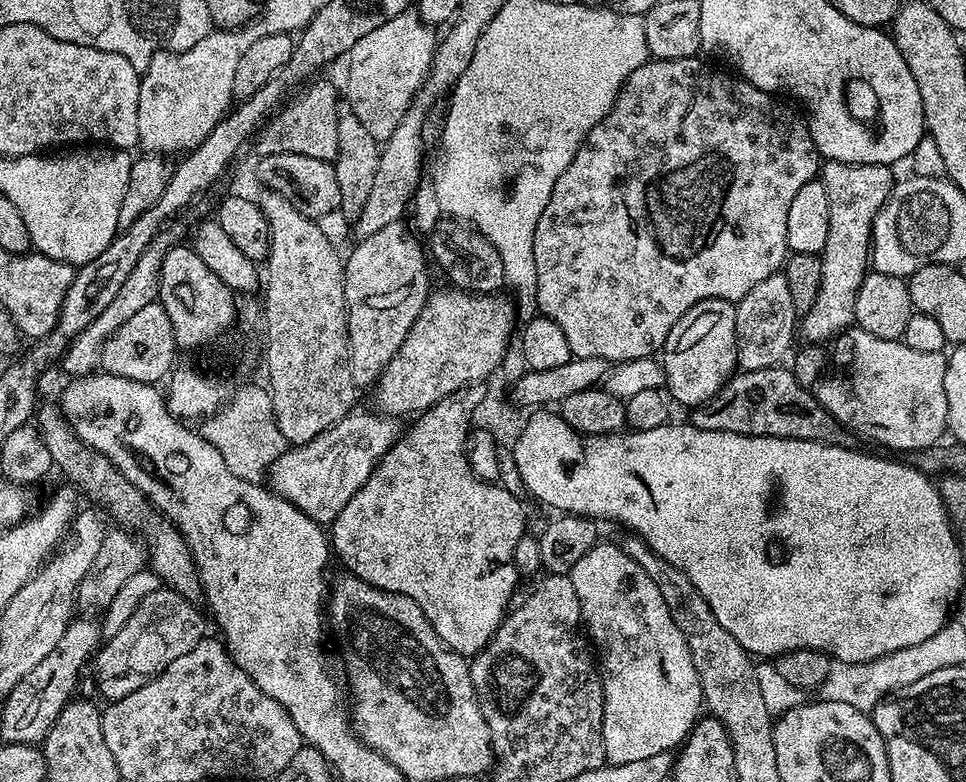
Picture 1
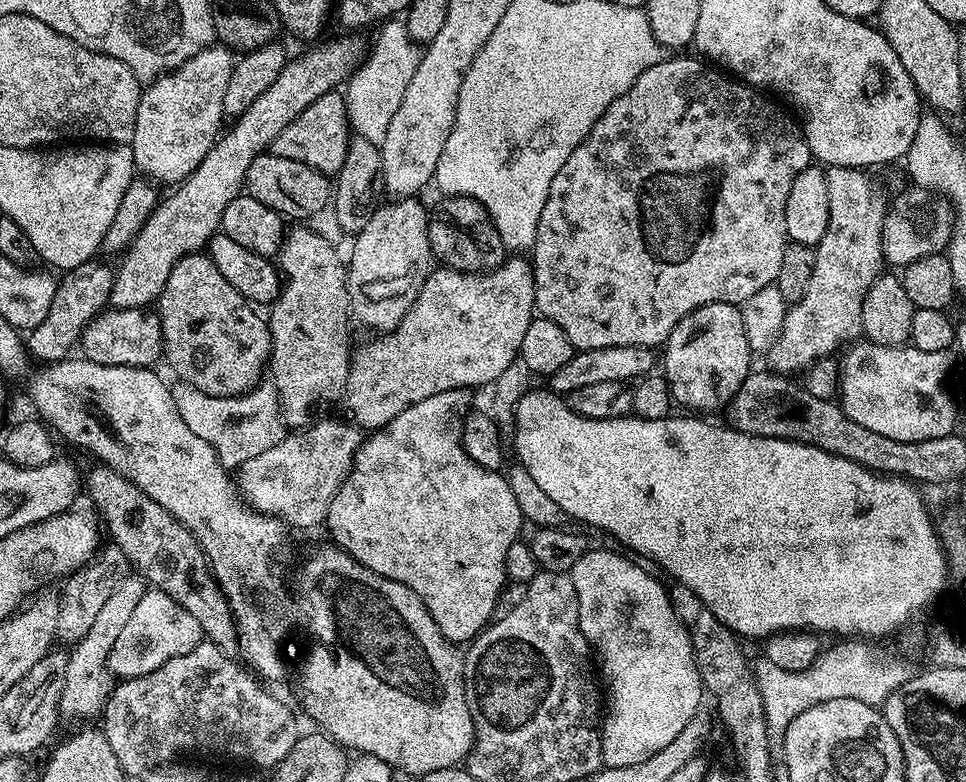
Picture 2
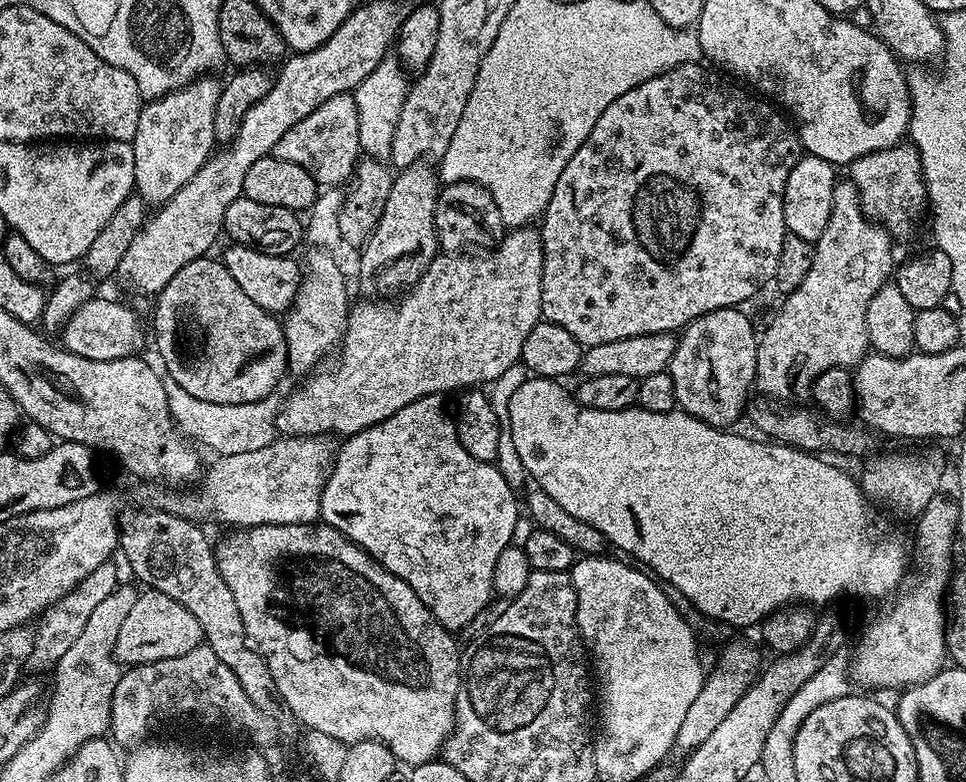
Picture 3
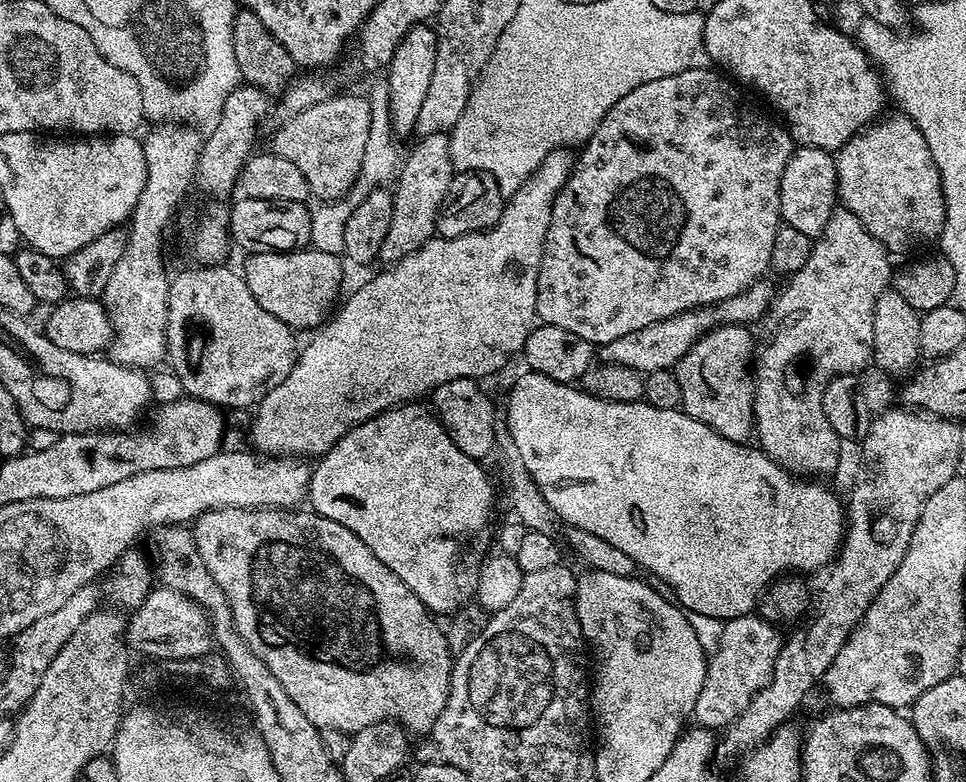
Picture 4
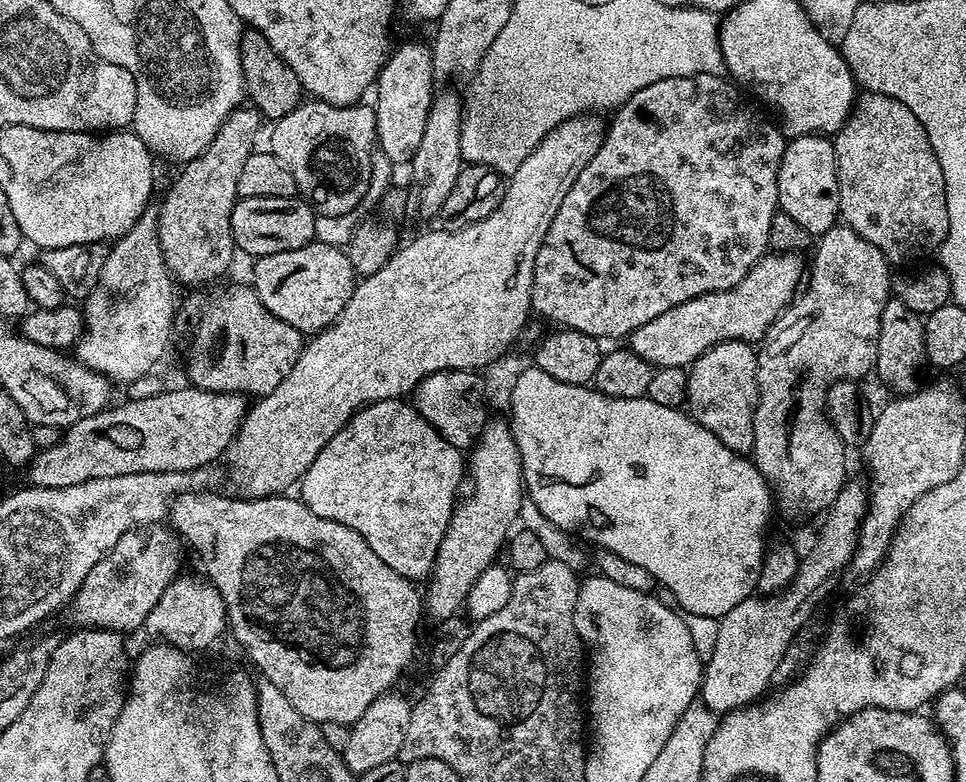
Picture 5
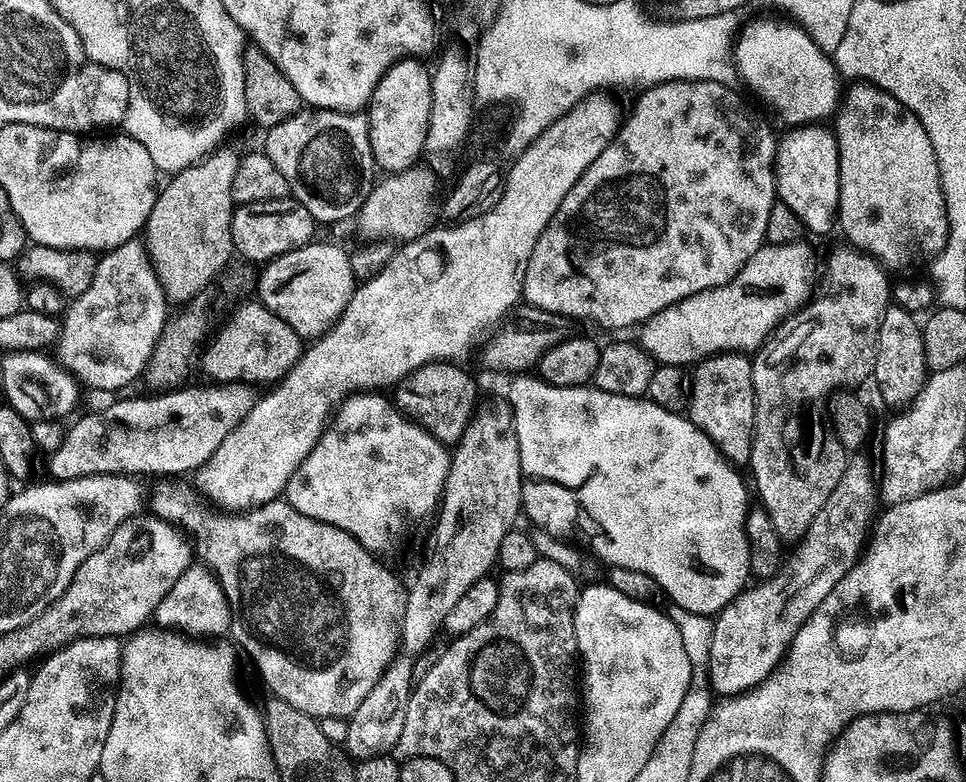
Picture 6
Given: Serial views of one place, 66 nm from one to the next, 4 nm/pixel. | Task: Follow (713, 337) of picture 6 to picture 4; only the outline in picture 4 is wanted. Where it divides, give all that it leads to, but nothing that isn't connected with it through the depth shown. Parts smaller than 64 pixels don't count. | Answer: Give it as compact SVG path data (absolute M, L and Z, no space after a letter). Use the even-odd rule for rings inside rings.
M754 283L742 294L734 294L734 298L726 298L717 304L697 306L688 312L679 312L670 318L662 318L662 322L650 322L650 326L642 326L642 330L633 330L623 338L614 338L614 342L599 345L599 359L606 364L630 366L630 370L638 370L645 374L675 369L676 363L692 349L692 345L712 329L725 324L752 326L752 323L767 310L768 303L771 300L773 303L774 300L771 286L764 283Z

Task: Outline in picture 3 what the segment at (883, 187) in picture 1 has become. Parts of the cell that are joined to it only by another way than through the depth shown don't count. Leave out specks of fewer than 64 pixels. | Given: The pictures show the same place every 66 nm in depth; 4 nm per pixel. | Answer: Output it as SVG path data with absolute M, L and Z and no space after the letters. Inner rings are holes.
M837 179L834 186L834 206L830 206L830 222L826 222L822 238L818 238L814 243L814 262L810 262L810 271L806 273L806 278L802 278L802 286L783 297L784 305L777 310L772 325L765 332L763 329L756 341L758 362L755 387L776 402L807 401L818 374L831 368L851 369L869 355L866 306L870 306L870 298L878 294L882 285L889 283L894 272L893 237L884 225L868 219L860 205L858 190L851 179Z

